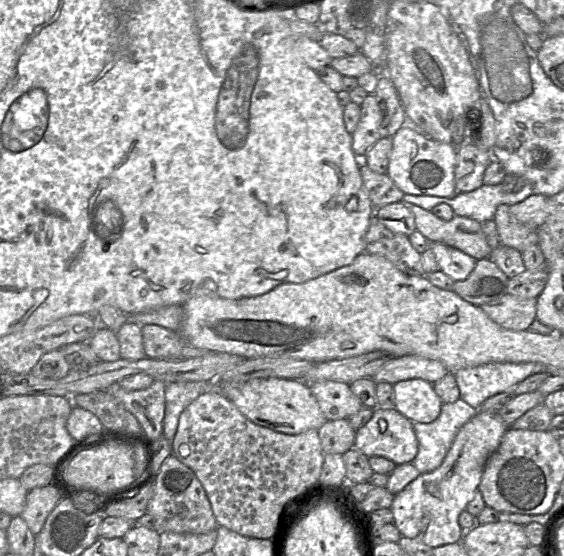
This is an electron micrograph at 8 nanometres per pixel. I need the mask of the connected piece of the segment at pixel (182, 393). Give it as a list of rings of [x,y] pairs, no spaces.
[[[173,382],[166,384],[165,417],[163,421],[163,435],[170,442],[173,441],[179,423],[180,414],[199,395],[209,390],[209,382]]]

